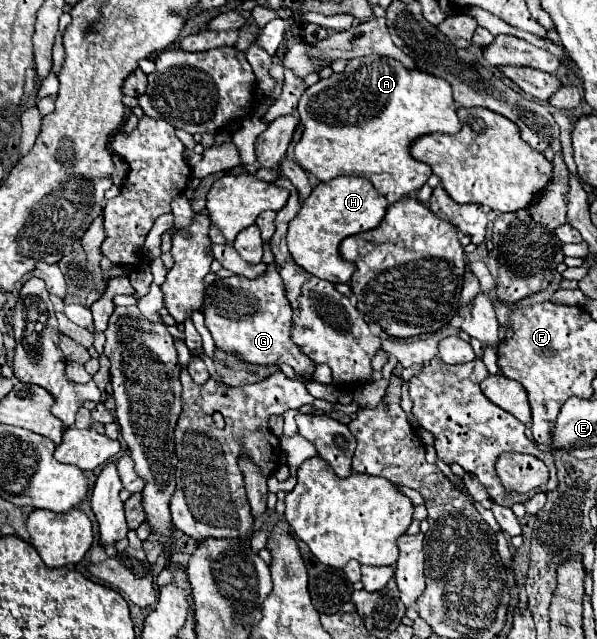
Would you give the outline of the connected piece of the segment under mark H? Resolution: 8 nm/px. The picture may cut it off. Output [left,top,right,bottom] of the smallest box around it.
[287,176,387,284]

